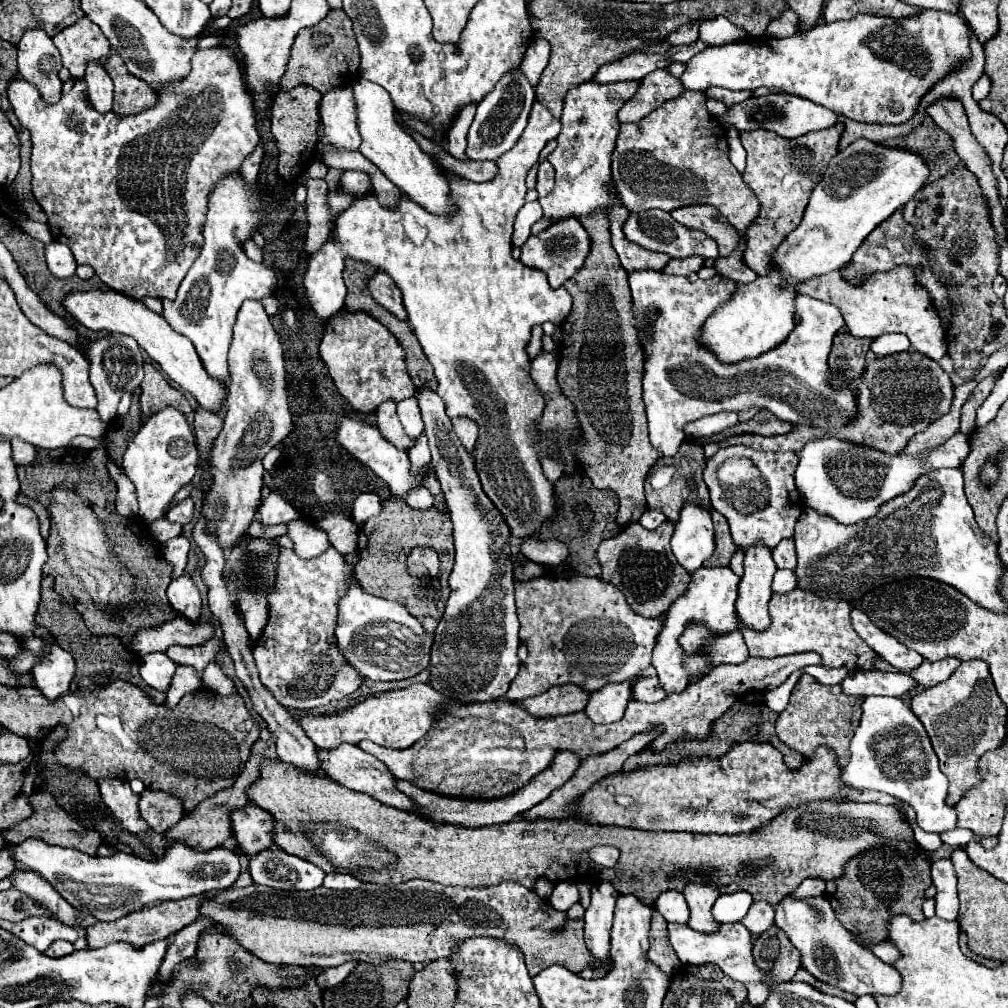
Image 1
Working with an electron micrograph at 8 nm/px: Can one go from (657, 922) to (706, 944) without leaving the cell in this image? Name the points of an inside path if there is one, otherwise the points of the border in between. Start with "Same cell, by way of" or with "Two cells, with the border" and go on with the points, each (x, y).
Two cells, with the border (668, 923), (670, 946), (673, 946), (682, 965)

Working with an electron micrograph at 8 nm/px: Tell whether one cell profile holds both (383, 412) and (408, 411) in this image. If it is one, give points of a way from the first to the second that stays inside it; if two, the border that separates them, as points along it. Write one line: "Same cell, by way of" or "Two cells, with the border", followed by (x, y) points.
Two cells, with the border (396, 404), (396, 412), (399, 421), (405, 428), (407, 435), (409, 435), (411, 439), (416, 439)

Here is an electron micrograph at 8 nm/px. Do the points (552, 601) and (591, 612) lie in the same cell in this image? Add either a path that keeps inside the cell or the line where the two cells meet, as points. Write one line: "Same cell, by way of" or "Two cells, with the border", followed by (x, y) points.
Same cell, by way of (571, 610)

